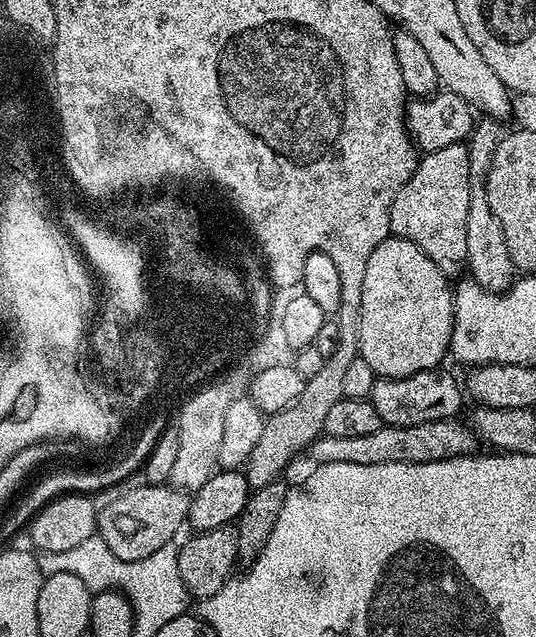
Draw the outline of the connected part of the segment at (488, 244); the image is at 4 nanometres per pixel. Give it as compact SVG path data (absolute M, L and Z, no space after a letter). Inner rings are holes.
M482 118L474 126L473 134L467 140L471 189L471 205L467 209L467 271L480 287L498 293L508 291L515 278L511 253L507 253L507 237L503 237L503 225L499 225L499 217L491 213L491 201L487 201L485 192L485 178L491 169L493 154L503 134L501 127L502 124L498 120Z

